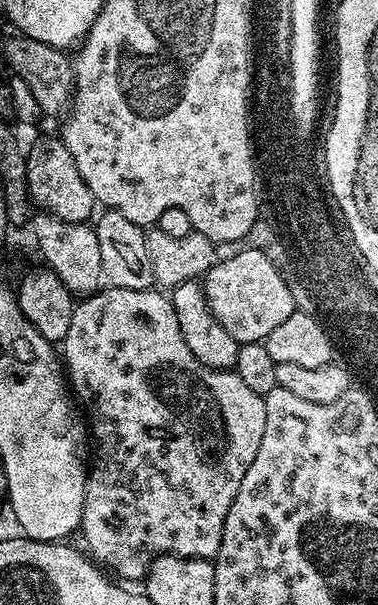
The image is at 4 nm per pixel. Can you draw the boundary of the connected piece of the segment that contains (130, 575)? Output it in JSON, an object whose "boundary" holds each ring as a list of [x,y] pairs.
{"boundary":[[[107,285],[105,288],[99,288],[95,294],[85,295],[74,307],[72,325],[68,328],[68,336],[62,338],[60,354],[64,359],[64,370],[68,375],[69,385],[88,419],[88,430],[92,435],[92,461],[89,463],[86,476],[80,527],[80,535],[82,534],[83,540],[86,541],[85,549],[89,557],[99,567],[109,571],[111,575],[119,574],[119,576],[114,576],[119,579],[127,578],[127,580],[122,579],[127,583],[134,582],[137,578],[138,581],[145,579],[150,563],[159,554],[176,554],[180,558],[209,558],[211,560],[215,558],[220,548],[228,508],[232,508],[232,500],[236,500],[240,480],[244,480],[244,472],[252,468],[256,460],[256,452],[260,452],[260,440],[264,440],[265,397],[252,392],[252,388],[248,388],[248,384],[244,384],[244,380],[240,380],[240,376],[234,370],[213,370],[200,364],[200,360],[196,360],[196,356],[188,352],[188,344],[184,344],[180,324],[176,324],[176,312],[172,308],[170,299],[158,288],[137,290],[136,288],[116,288]]]}

